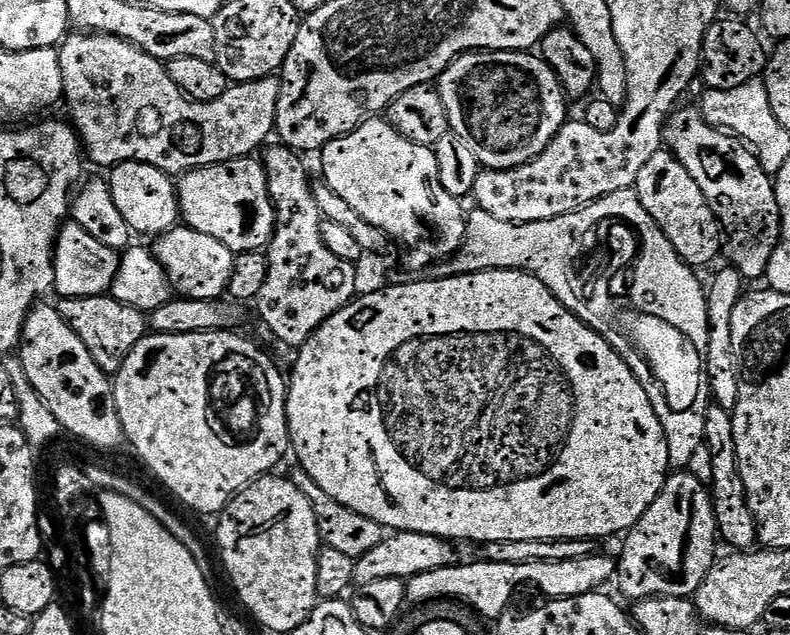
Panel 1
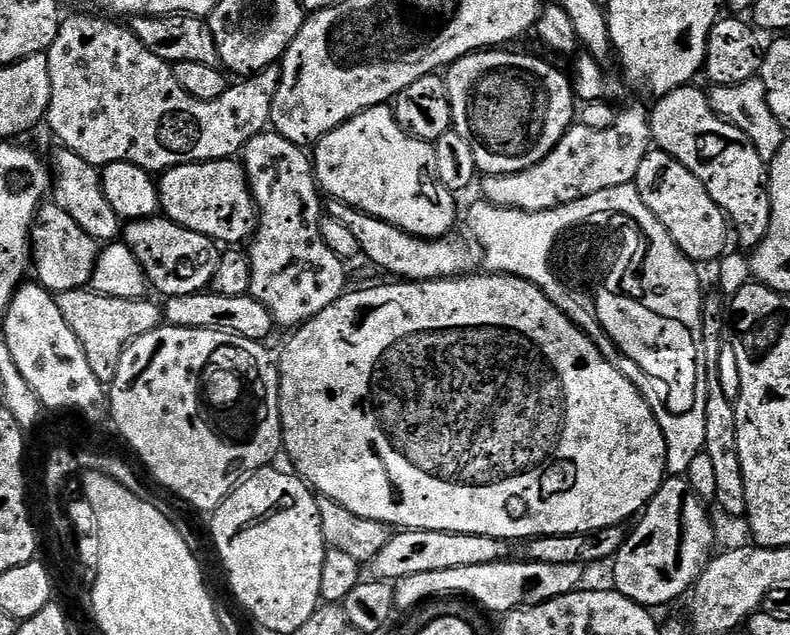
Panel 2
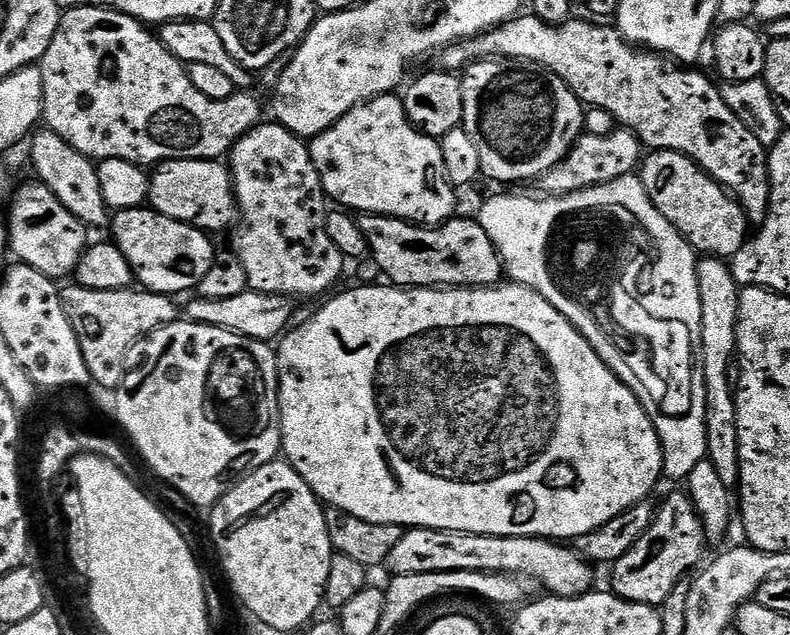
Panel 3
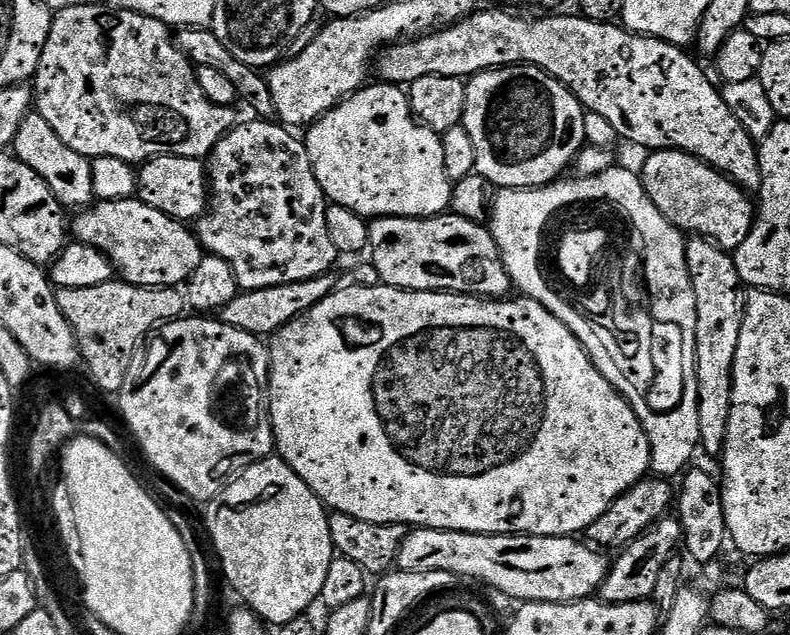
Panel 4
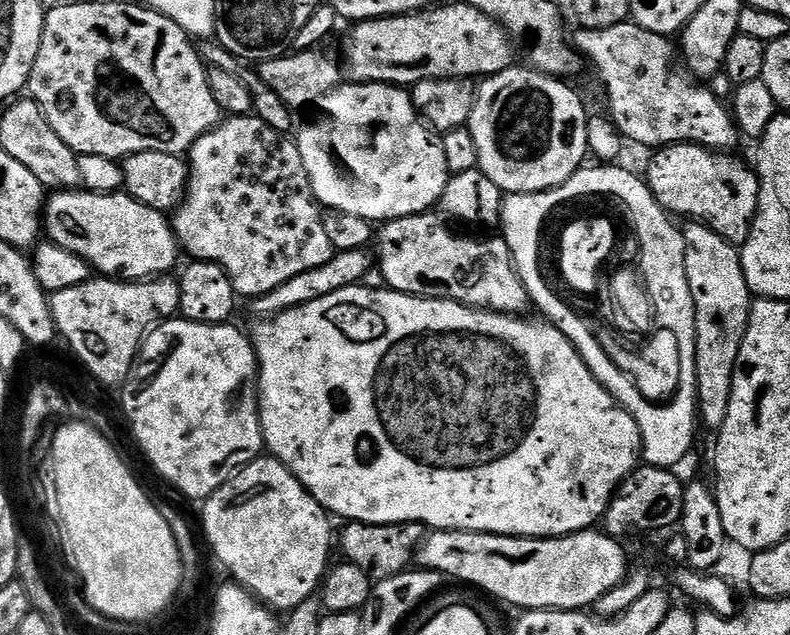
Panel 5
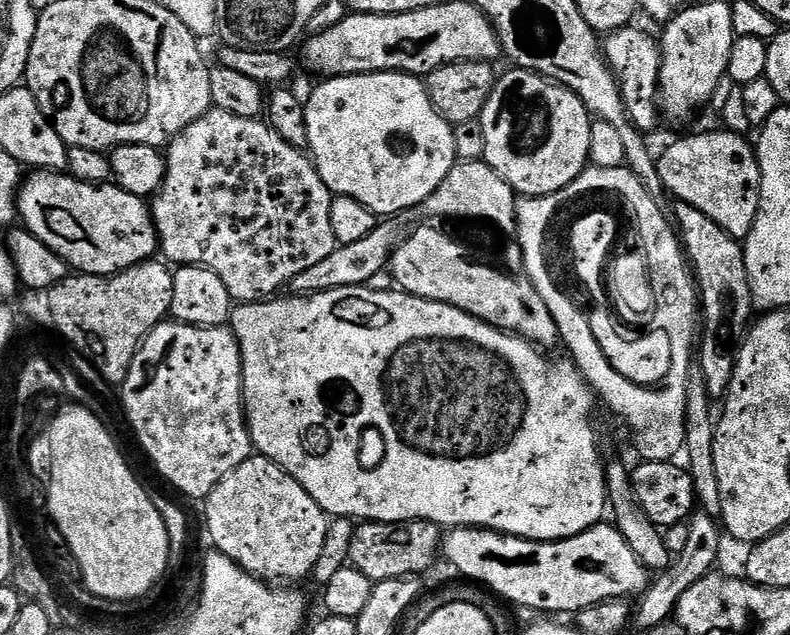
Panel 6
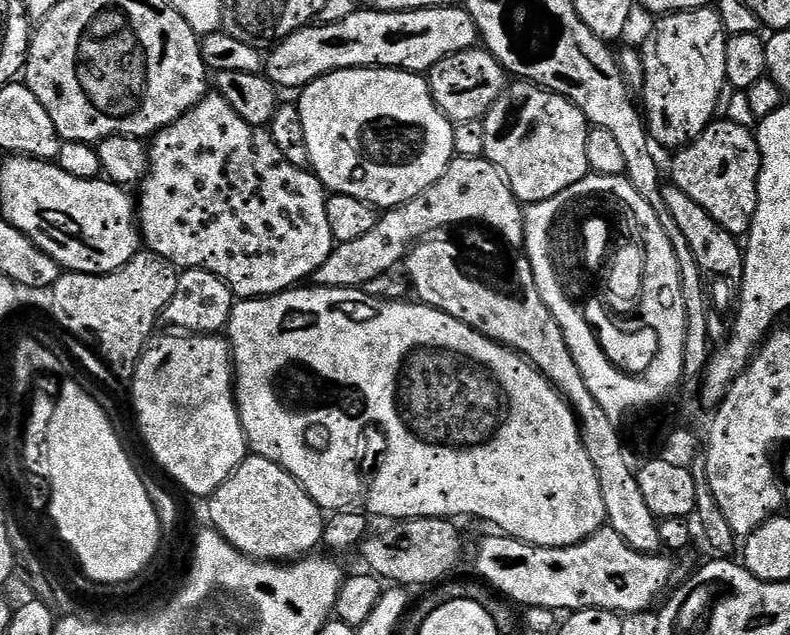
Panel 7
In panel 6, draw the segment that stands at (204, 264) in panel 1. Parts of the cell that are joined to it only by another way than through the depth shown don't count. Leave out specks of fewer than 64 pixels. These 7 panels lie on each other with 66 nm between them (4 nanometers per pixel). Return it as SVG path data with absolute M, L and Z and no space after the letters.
M36 170L31 173L32 177L23 181L22 187L18 193L18 216L22 221L23 227L45 244L50 250L54 250L54 254L61 256L69 269L75 270L77 273L86 276L116 276L120 272L124 272L128 268L133 268L144 261L153 259L158 252L158 235L156 232L156 223L152 221L152 209L146 203L145 197L135 196L130 194L124 188L117 186L115 183L109 182L106 184L87 184L76 179L71 174L61 174L59 172L45 172Z

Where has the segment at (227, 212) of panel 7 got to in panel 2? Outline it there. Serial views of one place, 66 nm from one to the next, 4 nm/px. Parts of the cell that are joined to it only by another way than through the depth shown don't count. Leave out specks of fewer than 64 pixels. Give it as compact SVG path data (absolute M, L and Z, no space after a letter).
M265 130L250 141L244 147L242 153L244 173L247 174L251 183L252 196L256 200L258 209L258 227L255 236L250 241L250 247L247 249L248 259L252 261L252 291L250 295L258 302L262 302L262 306L266 306L270 310L273 321L279 327L281 324L282 327L288 328L287 330L295 330L307 323L308 320L315 318L318 314L322 314L322 310L326 310L335 300L340 299L349 287L348 272L344 269L347 268L345 261L340 260L338 254L334 254L334 250L330 250L330 246L326 246L326 242L322 239L322 230L320 229L320 221L322 219L322 200L320 204L320 196L322 197L322 189L316 178L313 161L310 159L309 153L307 156L304 152L307 151L301 145L282 138L274 130Z

